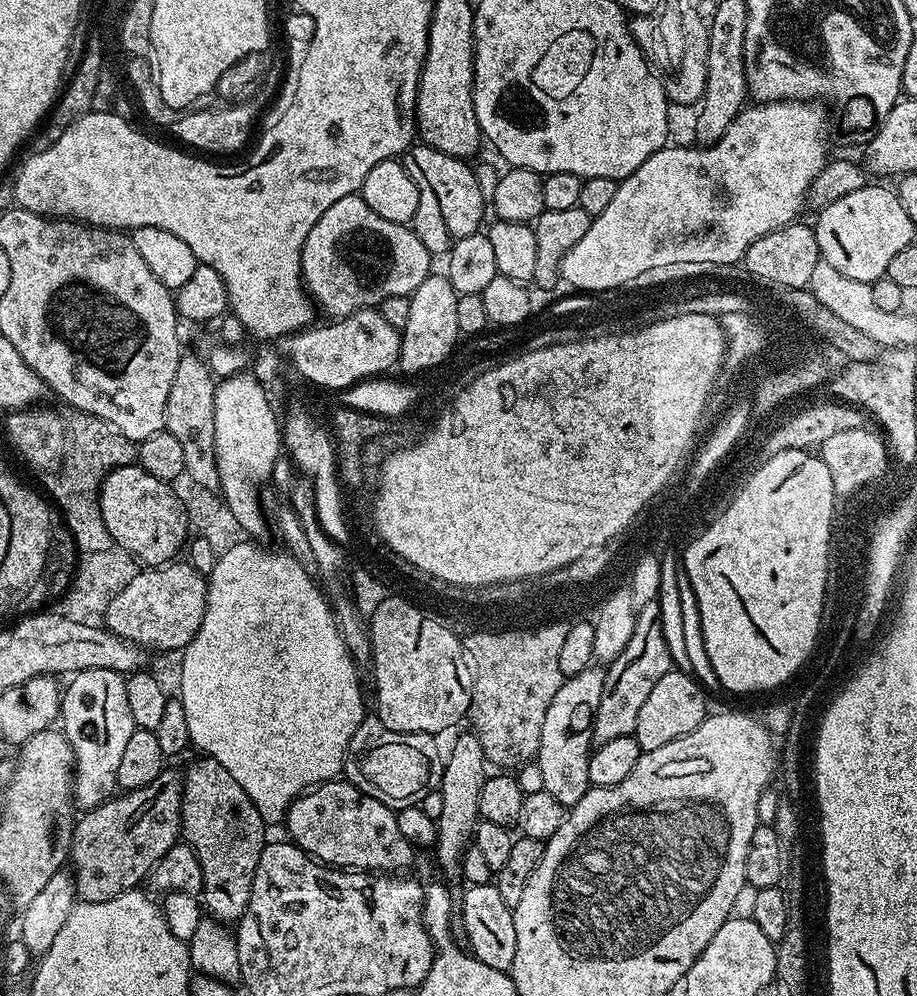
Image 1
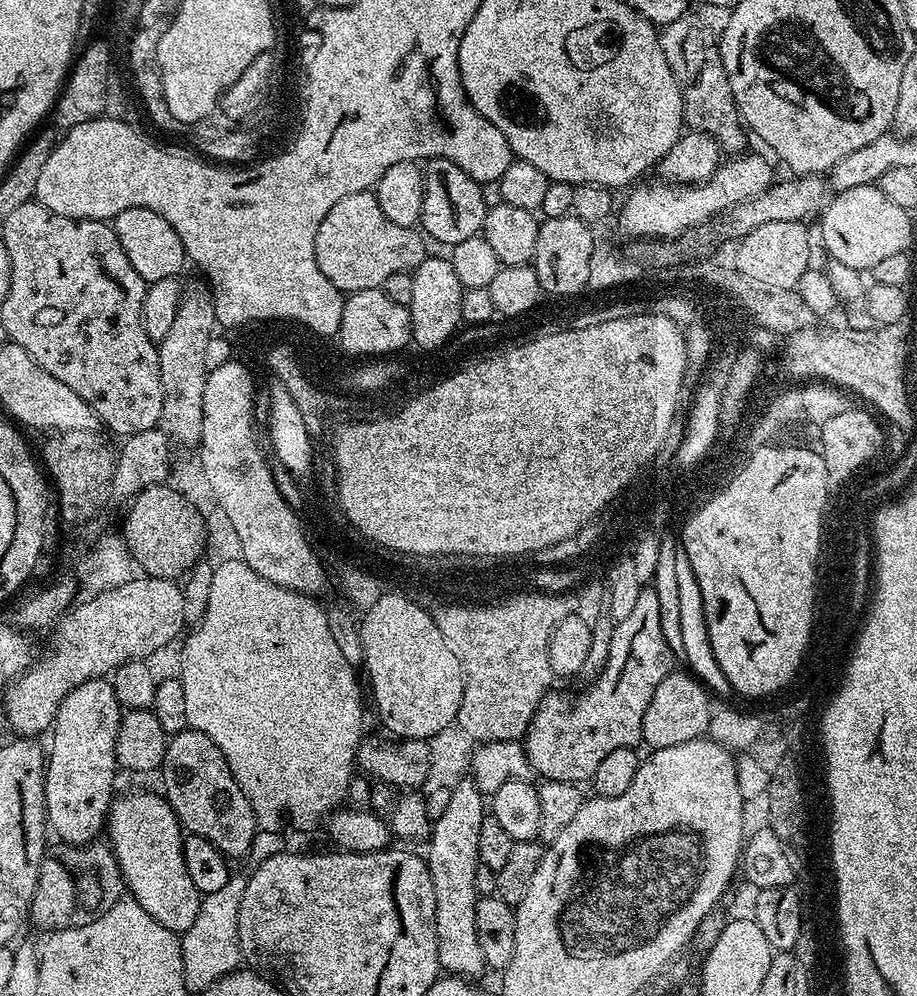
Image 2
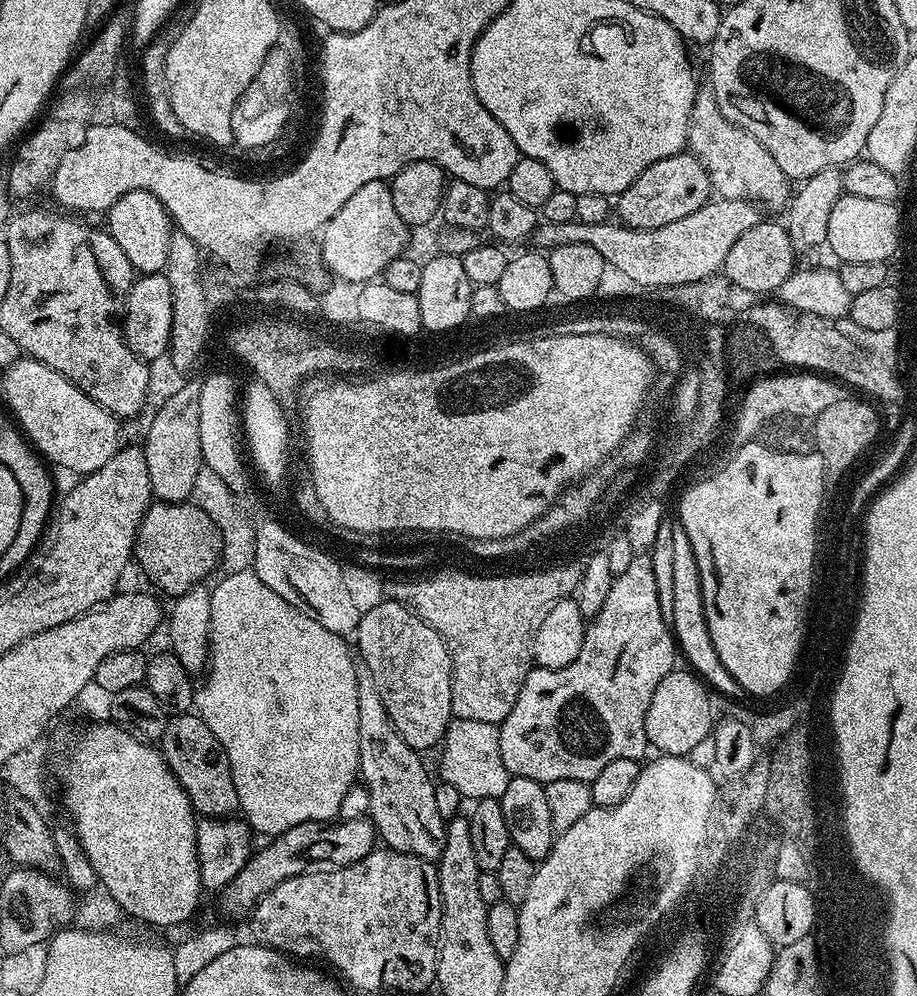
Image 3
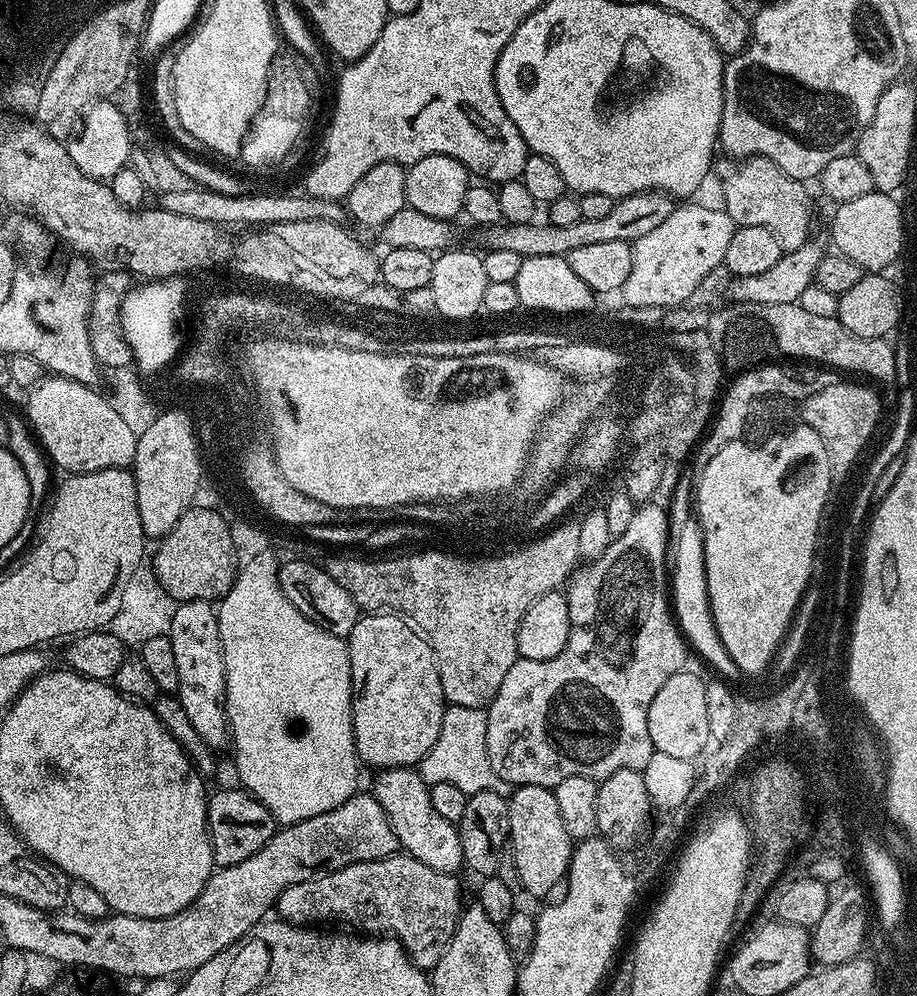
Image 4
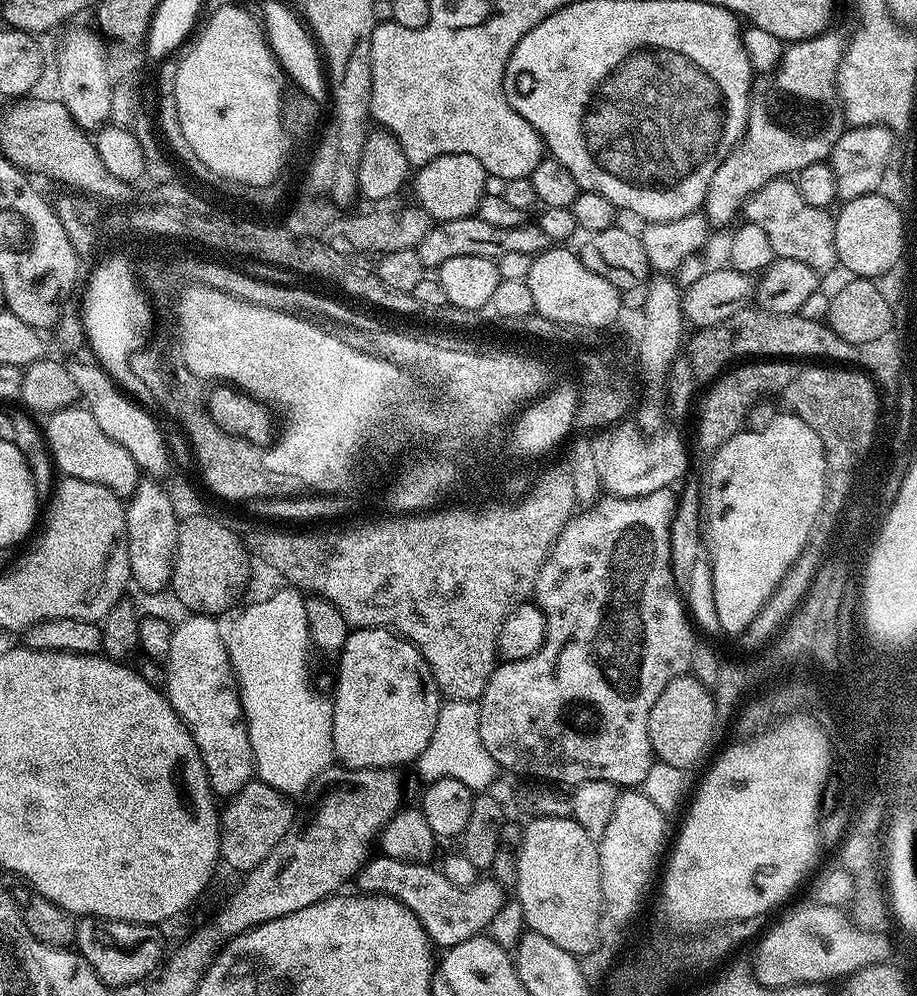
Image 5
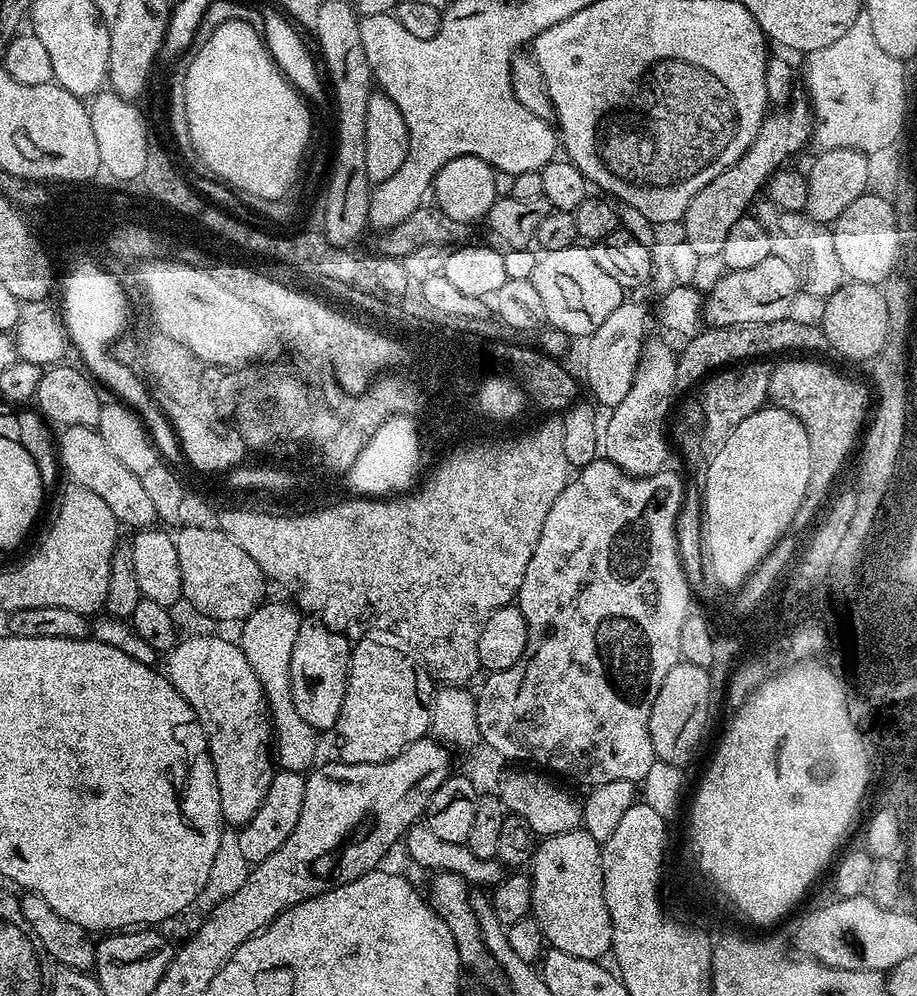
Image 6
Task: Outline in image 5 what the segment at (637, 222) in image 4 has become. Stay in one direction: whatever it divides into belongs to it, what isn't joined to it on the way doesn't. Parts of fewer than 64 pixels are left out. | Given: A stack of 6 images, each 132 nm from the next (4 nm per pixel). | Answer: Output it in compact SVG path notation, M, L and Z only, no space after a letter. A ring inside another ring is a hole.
M479 214L466 218L450 218L433 223L428 229L426 238L416 249L418 258L422 258L425 269L439 270L442 262L450 262L450 258L490 258L499 260L506 254L526 254L533 258L547 252L550 241L540 229L539 223L525 222L518 226L493 226L491 222L482 222Z

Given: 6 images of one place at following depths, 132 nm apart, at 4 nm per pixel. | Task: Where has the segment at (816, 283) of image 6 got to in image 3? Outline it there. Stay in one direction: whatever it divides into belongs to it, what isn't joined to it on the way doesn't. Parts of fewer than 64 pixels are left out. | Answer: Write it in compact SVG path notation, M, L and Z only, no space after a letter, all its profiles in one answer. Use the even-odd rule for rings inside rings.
M704 86L697 91L688 123L687 147L692 155L703 159L710 174L712 191L717 197L750 200L765 209L783 209L789 203L790 181L786 174L782 174L782 166L770 158L770 150L766 150L766 146L762 146L754 134L742 130L742 126L730 122L730 118L722 114L711 87Z

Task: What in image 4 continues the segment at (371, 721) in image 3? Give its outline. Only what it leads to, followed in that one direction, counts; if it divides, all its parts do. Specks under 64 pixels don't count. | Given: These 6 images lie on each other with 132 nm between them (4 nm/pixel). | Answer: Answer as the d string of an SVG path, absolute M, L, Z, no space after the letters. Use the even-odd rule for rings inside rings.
M389 768L375 776L377 778L372 786L373 796L390 818L401 849L439 873L459 873L458 870L462 870L465 865L460 831L457 825L443 818L431 805L429 787L421 775L412 768Z

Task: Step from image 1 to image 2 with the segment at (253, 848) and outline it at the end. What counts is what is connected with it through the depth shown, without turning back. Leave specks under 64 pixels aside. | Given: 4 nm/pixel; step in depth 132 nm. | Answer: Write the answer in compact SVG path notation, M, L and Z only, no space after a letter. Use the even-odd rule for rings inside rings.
M189 727L169 739L163 772L162 792L180 819L181 829L185 833L206 838L206 842L213 844L225 858L245 857L257 831L256 819L246 794L238 790L238 782L234 782L234 774L230 774L230 766L222 750L218 750L218 746L214 746L206 734Z

